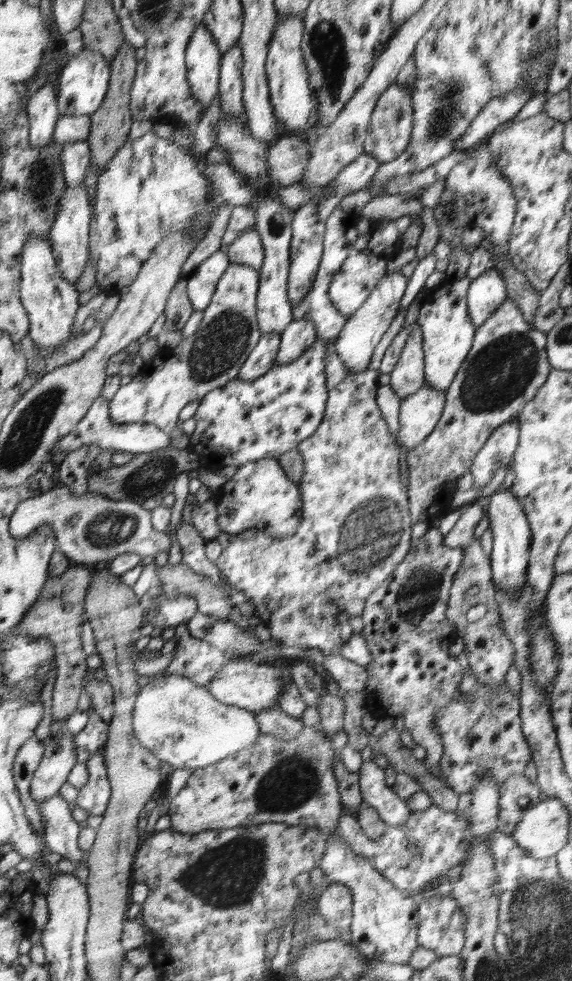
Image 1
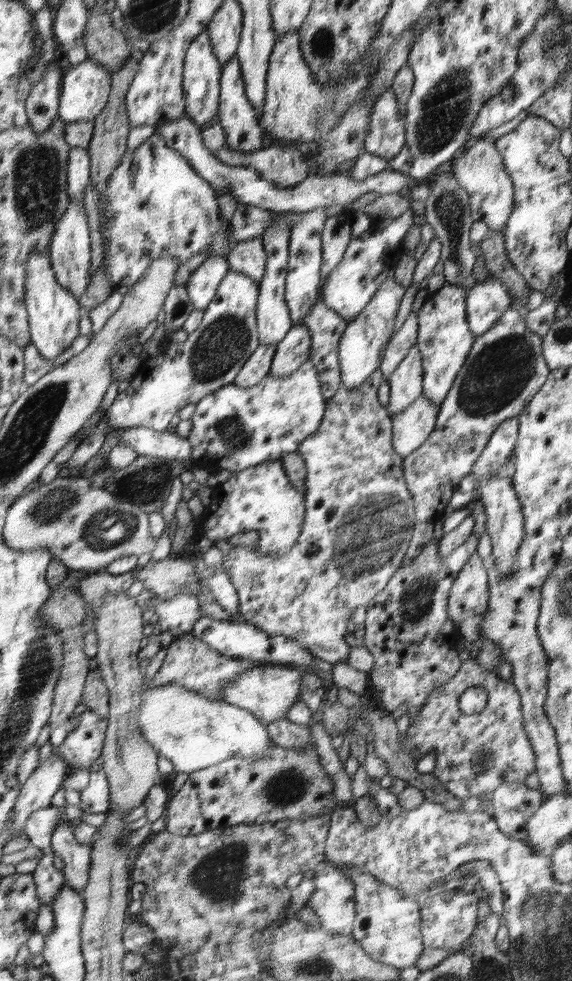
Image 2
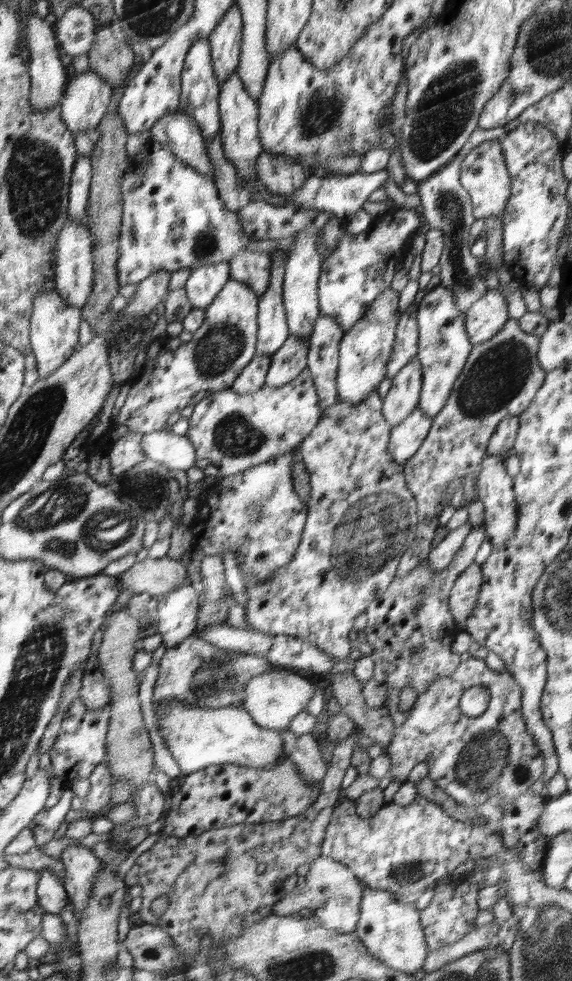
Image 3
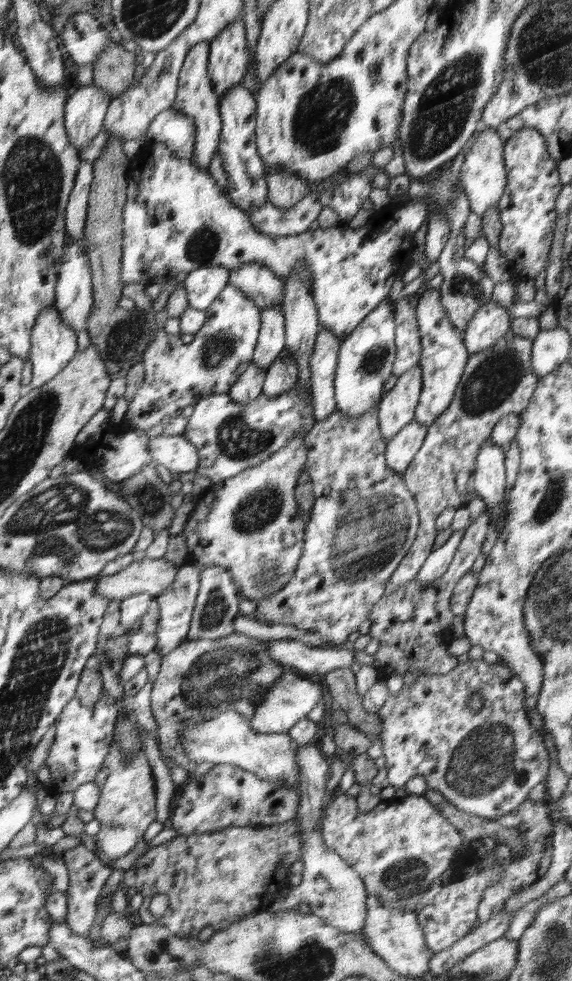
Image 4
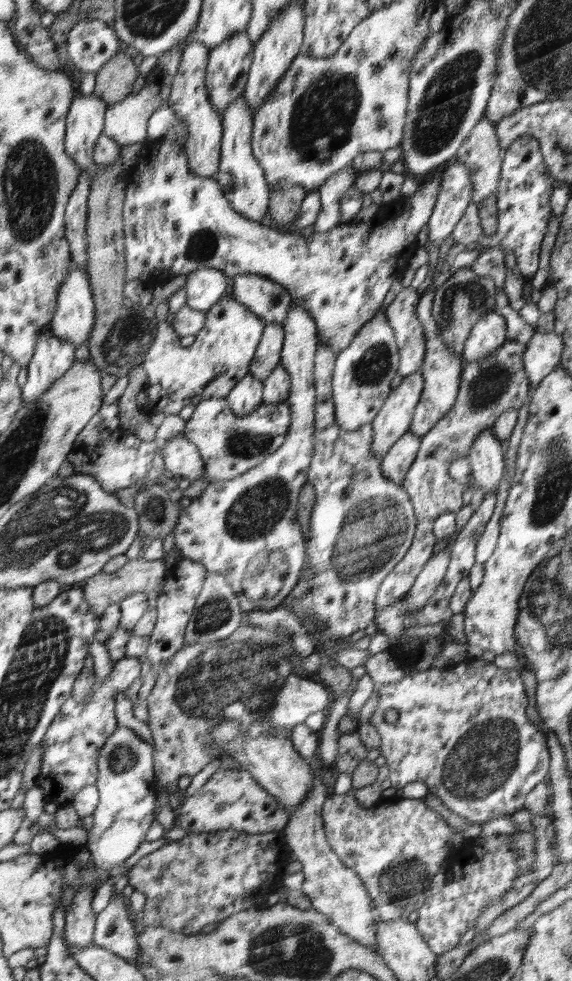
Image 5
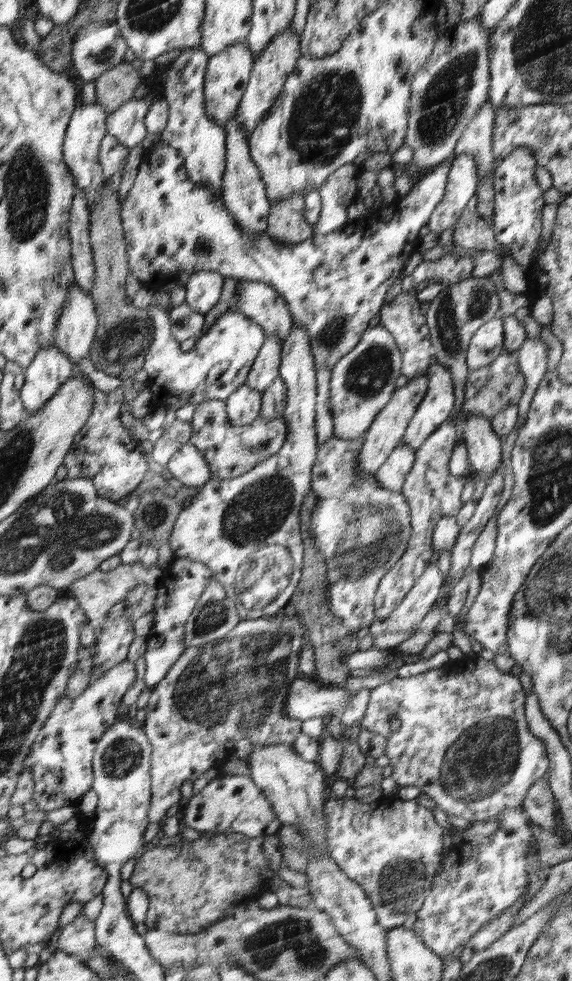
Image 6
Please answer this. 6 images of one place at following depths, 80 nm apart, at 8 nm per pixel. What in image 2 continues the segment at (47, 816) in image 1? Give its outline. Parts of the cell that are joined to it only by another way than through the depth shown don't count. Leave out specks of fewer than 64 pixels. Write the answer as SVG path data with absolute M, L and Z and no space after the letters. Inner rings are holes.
M63 818L54 829L51 847L64 862L62 874L65 884L74 890L84 891L90 877L91 845L80 844L74 838L74 827Z

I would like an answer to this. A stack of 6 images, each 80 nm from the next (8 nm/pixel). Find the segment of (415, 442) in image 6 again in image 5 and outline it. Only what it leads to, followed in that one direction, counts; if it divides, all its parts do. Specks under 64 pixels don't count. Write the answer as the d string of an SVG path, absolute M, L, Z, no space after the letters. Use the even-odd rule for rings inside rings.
M430 289L420 297L416 309L418 320L425 330L426 350L422 363L421 373L423 376L424 389L418 404L415 408L415 414L411 420L408 432L413 432L416 436L424 436L432 427L448 414L448 411L454 406L460 387L460 379L464 368L465 359L462 355L455 354L453 350L447 350L445 342L441 340L441 331L438 330L437 323L433 321L433 298L435 291Z

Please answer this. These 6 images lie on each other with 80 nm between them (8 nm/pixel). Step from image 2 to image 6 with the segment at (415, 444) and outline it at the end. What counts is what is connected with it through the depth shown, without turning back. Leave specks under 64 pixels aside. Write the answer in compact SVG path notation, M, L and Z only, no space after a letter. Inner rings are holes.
M401 441L401 444L389 454L384 465L374 474L381 486L394 492L401 492L406 475L415 461L415 452L411 446Z

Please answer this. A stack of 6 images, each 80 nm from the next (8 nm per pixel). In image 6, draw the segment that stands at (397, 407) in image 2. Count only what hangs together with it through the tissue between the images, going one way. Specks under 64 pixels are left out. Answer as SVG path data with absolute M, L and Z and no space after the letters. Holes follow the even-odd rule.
M422 376L408 379L407 384L396 391L389 404L381 410L371 428L365 433L364 445L361 446L360 461L357 462L357 472L375 474L385 464L389 454L404 440L410 419L425 397L427 389L428 379L426 376Z

